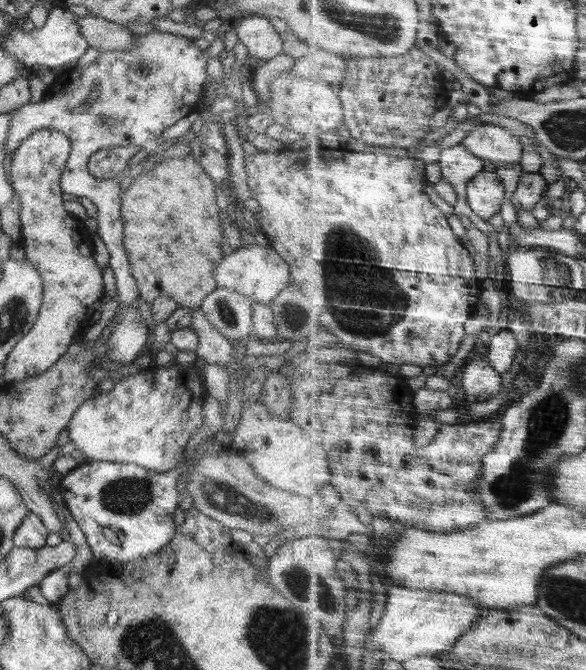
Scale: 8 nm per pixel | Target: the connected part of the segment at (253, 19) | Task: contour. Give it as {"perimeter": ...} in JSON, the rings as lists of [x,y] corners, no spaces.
{"perimeter":[[[244,15],[235,21],[235,25],[237,38],[248,49],[253,64],[283,53],[283,40],[267,17]]]}

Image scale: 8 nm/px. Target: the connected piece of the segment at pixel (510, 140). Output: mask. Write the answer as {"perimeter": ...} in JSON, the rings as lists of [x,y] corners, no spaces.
{"perimeter":[[[493,123],[480,124],[462,142],[470,152],[494,166],[520,164],[525,149],[520,136]]]}

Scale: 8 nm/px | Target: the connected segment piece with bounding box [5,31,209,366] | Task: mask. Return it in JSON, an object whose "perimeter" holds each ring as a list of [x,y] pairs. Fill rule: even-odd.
{"perimeter":[[[155,31],[135,36],[135,45],[128,50],[104,51],[100,57],[86,66],[86,68],[69,68],[56,76],[55,81],[47,88],[46,94],[38,103],[27,103],[12,112],[9,126],[9,137],[6,143],[5,154],[14,155],[20,143],[32,133],[40,129],[54,129],[63,132],[71,142],[71,153],[69,154],[64,170],[60,175],[59,185],[66,197],[90,198],[98,209],[97,232],[102,238],[110,254],[109,267],[116,278],[117,296],[120,304],[114,316],[114,329],[110,333],[106,353],[109,354],[110,366],[113,363],[125,365],[136,360],[141,355],[140,350],[144,348],[149,337],[149,327],[142,323],[142,316],[137,310],[136,302],[140,296],[140,289],[136,279],[132,277],[128,254],[124,248],[123,236],[124,221],[121,215],[121,189],[120,184],[110,180],[94,177],[88,171],[87,162],[90,156],[97,150],[112,147],[133,147],[141,149],[146,140],[152,140],[162,135],[166,128],[176,124],[180,118],[197,112],[199,102],[203,98],[205,82],[208,78],[206,64],[209,56],[200,47],[196,46],[182,35],[168,32]],[[111,120],[111,126],[103,127],[101,122]]]}

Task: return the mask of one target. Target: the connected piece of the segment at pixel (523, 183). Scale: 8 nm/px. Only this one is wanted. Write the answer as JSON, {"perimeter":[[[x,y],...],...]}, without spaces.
{"perimeter":[[[524,173],[512,197],[513,206],[517,211],[532,210],[548,190],[550,184],[542,173]]]}

